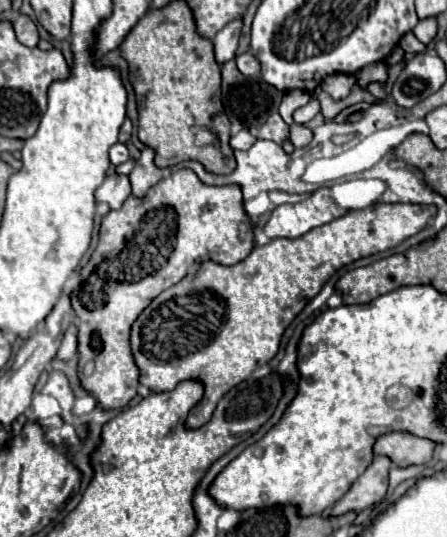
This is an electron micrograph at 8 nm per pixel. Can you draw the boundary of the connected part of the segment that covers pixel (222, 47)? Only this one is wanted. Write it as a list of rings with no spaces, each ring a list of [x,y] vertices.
[[[237,18],[237,20],[229,22],[229,24],[213,38],[213,46],[215,46],[215,62],[217,62],[217,64],[225,64],[225,62],[233,60],[235,50],[237,50],[239,32],[241,32],[241,20]]]

